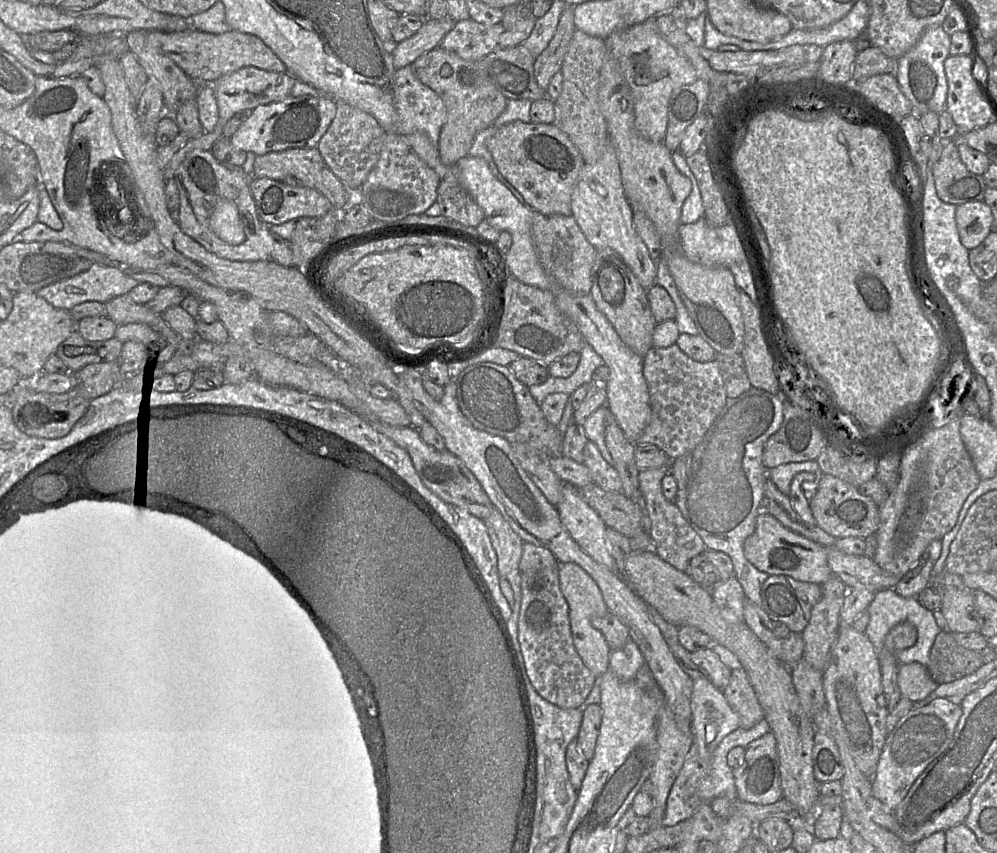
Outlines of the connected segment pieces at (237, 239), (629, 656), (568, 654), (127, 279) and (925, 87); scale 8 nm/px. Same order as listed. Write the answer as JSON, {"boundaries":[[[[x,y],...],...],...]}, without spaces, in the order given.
{"boundaries":[[[[224,201],[214,209],[210,224],[215,234],[228,244],[239,245],[245,240],[238,208],[231,201]]],[[[630,639],[622,648],[611,651],[608,670],[618,679],[629,681],[635,678],[644,664],[645,659],[640,648]]],[[[558,566],[521,573],[518,640],[527,675],[537,693],[560,708],[581,706],[596,677],[584,665],[573,645],[569,608],[560,589]]],[[[93,265],[84,272],[47,285],[35,293],[54,307],[70,311],[84,302],[106,303],[114,297],[128,294],[138,284],[139,282],[127,274],[126,269],[121,266]]],[[[930,27],[907,53],[895,62],[895,76],[901,92],[911,102],[913,113],[921,115],[928,111],[940,114],[945,110],[947,79],[944,61],[950,55],[950,36],[942,27]]]]}

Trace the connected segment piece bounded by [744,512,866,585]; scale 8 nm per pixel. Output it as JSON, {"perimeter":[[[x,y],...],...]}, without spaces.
{"perimeter":[[[767,512],[758,514],[755,530],[744,542],[744,555],[758,570],[769,575],[785,575],[798,581],[822,585],[833,575],[828,565],[827,548],[863,556],[865,546],[865,539],[860,537],[838,538],[834,547],[823,546],[783,526]]]}

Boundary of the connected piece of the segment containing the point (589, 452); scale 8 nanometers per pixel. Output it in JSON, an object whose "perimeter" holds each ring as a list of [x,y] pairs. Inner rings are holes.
{"perimeter":[[[588,440],[584,447],[583,463],[588,467],[593,483],[605,491],[622,493],[622,481],[616,468],[603,458],[592,441]]]}

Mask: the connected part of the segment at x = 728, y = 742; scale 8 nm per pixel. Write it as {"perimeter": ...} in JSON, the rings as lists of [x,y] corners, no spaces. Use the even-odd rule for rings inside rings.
{"perimeter":[[[764,719],[750,729],[737,728],[718,744],[710,762],[704,762],[700,759],[696,745],[692,743],[683,766],[669,792],[662,826],[672,827],[689,819],[702,803],[711,803],[715,798],[736,799],[735,778],[733,769],[727,764],[727,755],[734,747],[746,748],[751,742],[760,738],[768,731],[770,731],[769,724]]]}

